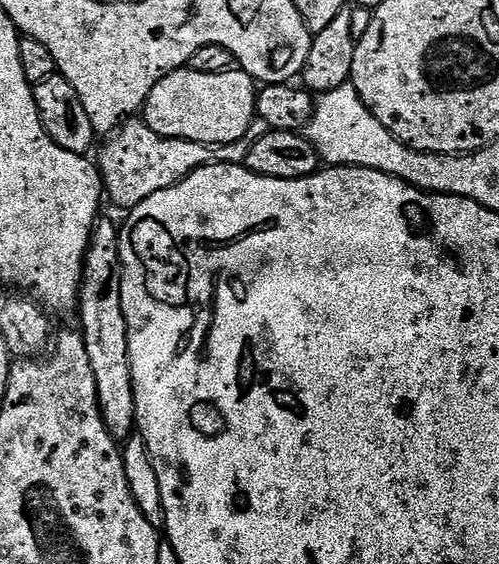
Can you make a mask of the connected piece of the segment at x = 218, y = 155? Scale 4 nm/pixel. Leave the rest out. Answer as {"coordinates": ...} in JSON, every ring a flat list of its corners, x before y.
{"coordinates":[[141,117,127,118,113,137,107,138,102,152,96,155,96,166,102,174,104,195,118,207,129,209,140,205,152,193,160,193,160,189,168,189,176,185,184,177,188,177,196,169,206,167,210,163,245,164,248,153,252,153,252,145,260,141,267,133,265,121,255,117,252,125,248,125,248,133,235,143,216,145,215,143,197,143,172,137,160,137,160,133,152,133,146,120]]}

